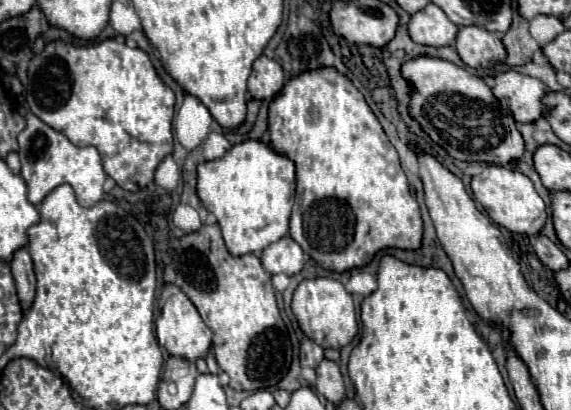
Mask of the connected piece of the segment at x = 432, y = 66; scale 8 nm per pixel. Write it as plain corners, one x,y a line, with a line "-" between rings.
417,56
413,60
407,60
401,66
401,74
411,84
411,92
409,92
409,98
411,98
409,114
411,114
411,118
417,120
419,126
423,128
423,132
435,144
439,144
445,152
449,152
449,156
453,156
457,160
465,160
465,162
507,164
507,162
511,162
523,154
523,150
525,150
523,138
515,128
513,116
499,106
499,102
491,94
491,88
479,76
475,76
475,74
467,72
465,68
455,66
447,60
431,58
431,56

